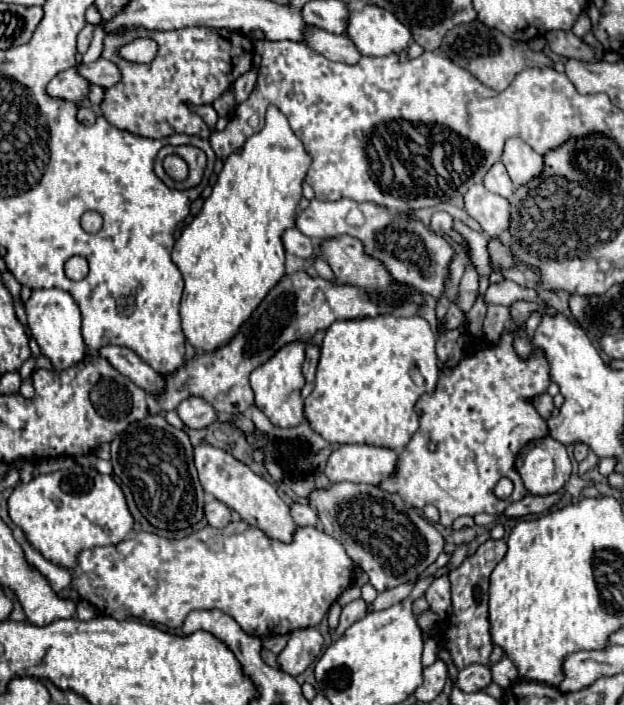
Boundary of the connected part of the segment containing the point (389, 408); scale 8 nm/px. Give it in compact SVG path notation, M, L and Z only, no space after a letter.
M381 314L375 318L363 318L363 320L345 320L345 322L335 322L321 344L321 358L319 358L319 366L317 366L317 378L315 378L315 390L305 398L305 416L311 424L311 428L321 434L327 442L331 444L371 444L371 446L387 446L393 450L403 450L407 446L407 442L411 440L411 436L415 434L415 430L419 428L419 418L421 414L415 410L417 400L423 394L431 394L437 386L437 378L439 378L439 362L435 356L435 340L437 336L431 332L427 320L423 320L421 316L411 316L411 318L403 318L403 316L393 316L393 314Z

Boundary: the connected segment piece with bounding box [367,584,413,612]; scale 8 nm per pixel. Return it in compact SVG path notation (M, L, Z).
M413 584L411 586L397 586L397 588L391 588L391 590L385 590L385 592L379 592L377 598L367 606L367 612L375 612L375 610L385 610L401 600L405 600L411 592Z

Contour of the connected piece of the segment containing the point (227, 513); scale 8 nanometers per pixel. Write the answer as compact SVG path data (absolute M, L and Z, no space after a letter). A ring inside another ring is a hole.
M209 500L205 504L205 518L207 518L209 526L223 528L223 526L227 526L231 522L231 510L219 500Z

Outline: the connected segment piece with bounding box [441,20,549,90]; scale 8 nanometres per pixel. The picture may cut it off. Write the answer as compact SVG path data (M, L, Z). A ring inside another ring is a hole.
M479 20L455 26L451 32L447 32L447 38L443 38L441 52L455 64L467 68L479 82L493 90L505 90L513 82L513 78L525 68L543 68L549 64L549 60L543 54L531 52L521 42L507 38L503 32L495 28L483 26L483 22Z

